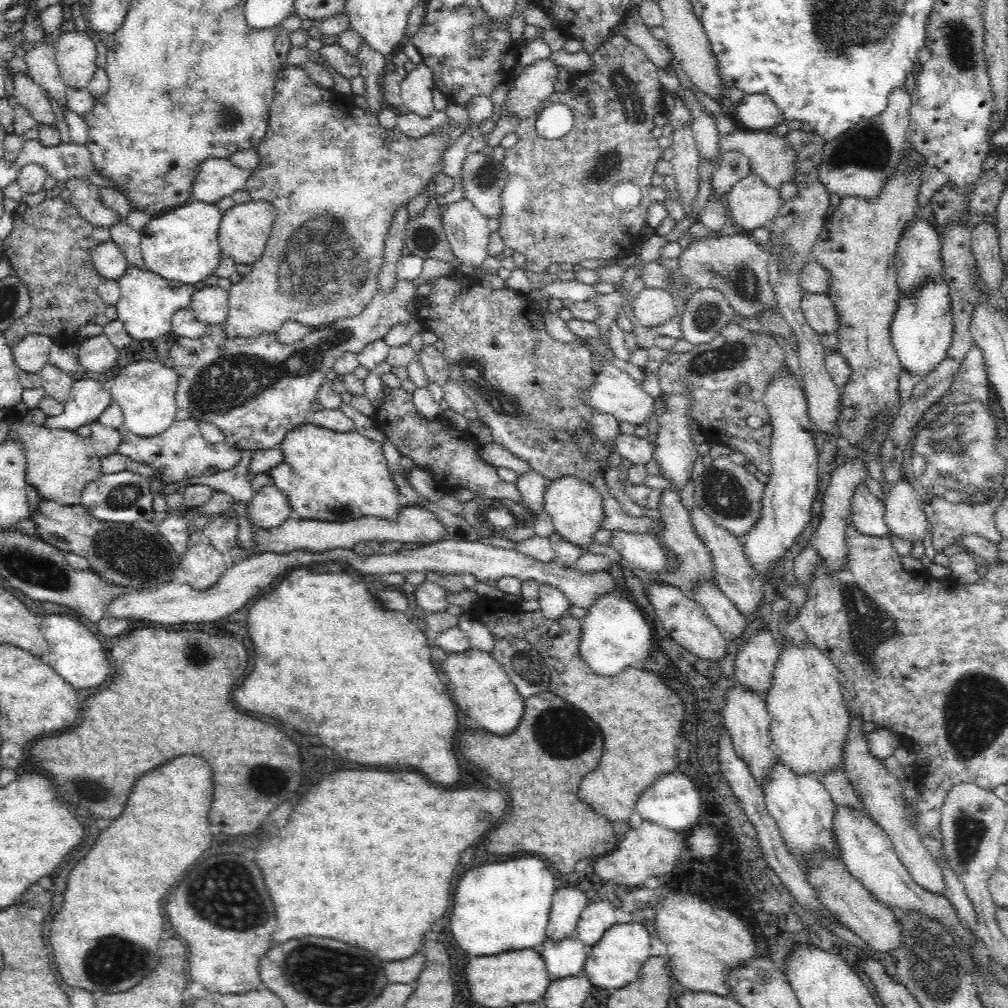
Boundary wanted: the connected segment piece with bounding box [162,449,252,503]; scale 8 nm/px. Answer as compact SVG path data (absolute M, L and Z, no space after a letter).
M250 449L243 451L242 462L238 462L230 470L217 471L211 475L192 476L192 478L180 480L180 482L172 482L172 484L165 485L162 492L166 495L174 492L183 494L189 486L206 485L215 491L224 491L236 501L248 503L251 500L252 490L251 482L246 479L246 476L250 473L248 463L250 463L252 451Z

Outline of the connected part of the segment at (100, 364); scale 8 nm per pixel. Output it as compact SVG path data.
M104 334L90 337L78 346L78 360L85 371L104 374L116 364L118 349Z

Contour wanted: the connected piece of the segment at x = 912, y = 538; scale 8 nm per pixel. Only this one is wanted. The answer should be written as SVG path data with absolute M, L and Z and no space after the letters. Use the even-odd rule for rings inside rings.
M900 480L895 485L888 487L884 497L884 523L888 526L889 536L908 540L912 546L918 544L918 542L923 544L929 521L924 512L924 503L908 481Z

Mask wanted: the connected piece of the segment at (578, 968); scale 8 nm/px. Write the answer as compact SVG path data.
M574 935L562 940L546 938L542 942L542 960L550 980L576 976L583 970L586 952L584 944Z

